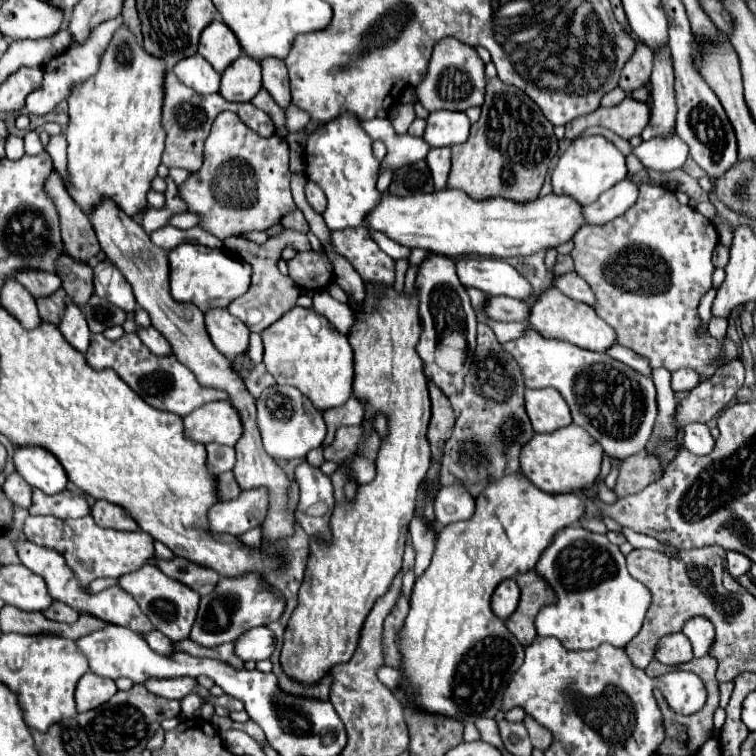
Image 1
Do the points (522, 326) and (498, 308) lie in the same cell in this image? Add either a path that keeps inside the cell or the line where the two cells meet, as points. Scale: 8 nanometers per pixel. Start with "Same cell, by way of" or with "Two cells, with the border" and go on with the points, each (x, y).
Two cells, with the border (482, 310), (483, 313), (485, 313), (485, 315), (489, 317), (489, 319), (494, 319), (497, 321), (515, 322), (528, 320)

